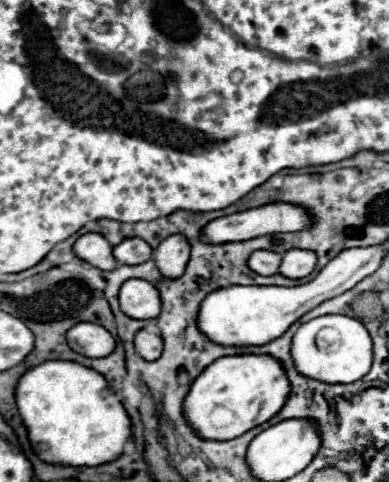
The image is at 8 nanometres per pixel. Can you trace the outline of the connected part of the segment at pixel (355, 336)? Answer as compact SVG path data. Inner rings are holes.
M323 315L303 323L291 343L291 359L299 375L323 383L359 381L373 363L371 335L359 319L347 315Z

